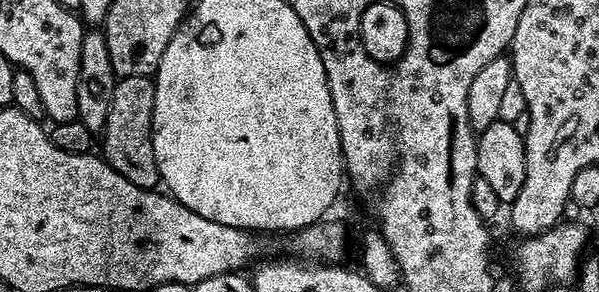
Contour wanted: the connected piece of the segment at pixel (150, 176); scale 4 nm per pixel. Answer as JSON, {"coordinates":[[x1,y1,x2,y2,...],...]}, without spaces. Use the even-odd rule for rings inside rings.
{"coordinates":[[150,77,119,78,113,88,113,100,109,104,109,120,101,135,103,141,101,154,105,161,114,170,121,172,121,176,146,190,156,189,161,182,151,139,154,99,155,83]]}

